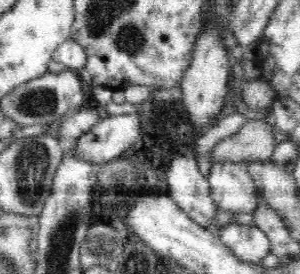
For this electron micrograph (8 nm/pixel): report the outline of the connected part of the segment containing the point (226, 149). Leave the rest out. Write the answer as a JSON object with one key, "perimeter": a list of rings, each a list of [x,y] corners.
{"perimeter":[[[248,120],[236,134],[218,142],[211,150],[211,163],[221,160],[247,165],[271,159],[277,143],[275,130],[267,120]]]}

